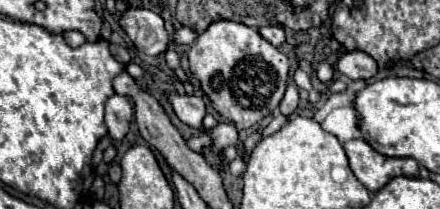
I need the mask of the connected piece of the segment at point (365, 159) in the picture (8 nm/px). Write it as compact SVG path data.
M353 139L345 143L343 147L345 147L353 175L371 193L387 185L393 177L399 177L399 175L419 177L419 165L415 159L385 157L377 153L375 149L371 149L371 145L365 143L363 139Z

